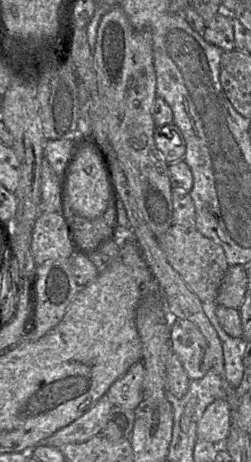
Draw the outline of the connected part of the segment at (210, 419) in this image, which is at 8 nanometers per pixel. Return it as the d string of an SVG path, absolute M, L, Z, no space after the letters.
M216 399L204 410L197 423L197 439L223 445L229 435L232 411L226 399Z

